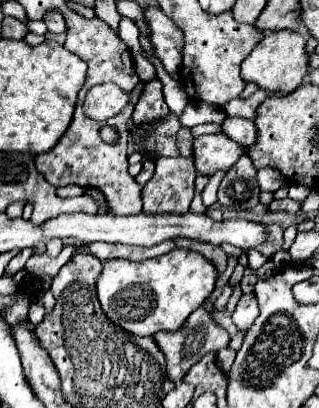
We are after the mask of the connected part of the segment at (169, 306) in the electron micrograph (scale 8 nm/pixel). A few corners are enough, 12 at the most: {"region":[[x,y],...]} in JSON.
{"region":[[184,248],[108,260],[106,316],[134,336],[176,332],[218,270]]}

